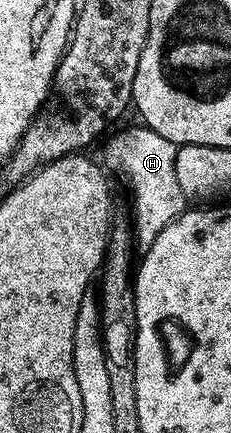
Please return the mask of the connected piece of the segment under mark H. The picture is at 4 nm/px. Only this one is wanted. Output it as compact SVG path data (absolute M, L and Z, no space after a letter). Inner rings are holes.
M137 126L120 132L111 141L110 159L122 170L122 175L126 178L127 185L130 186L130 207L134 210L134 215L132 214L134 242L137 250L145 253L152 245L152 241L156 241L156 237L160 237L160 233L164 233L164 229L168 229L172 220L178 219L182 216L183 211L187 210L188 200L181 192L180 184L176 179L176 159L180 148L179 144L168 141L168 137L160 137L160 133L156 133L150 127Z

